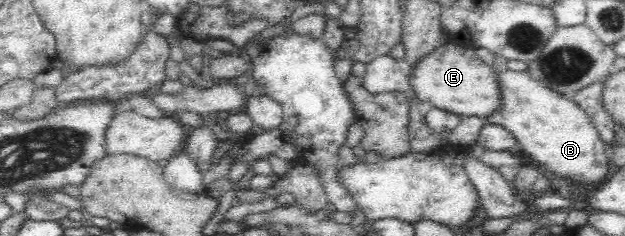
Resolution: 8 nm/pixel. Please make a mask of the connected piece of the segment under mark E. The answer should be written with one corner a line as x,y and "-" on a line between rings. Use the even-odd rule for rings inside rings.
443,43
422,62
418,62
414,72
409,72
409,82
420,102
430,102
433,107
464,117
476,115
486,118
490,114
496,114
504,106
502,83
497,69
476,56
470,45

